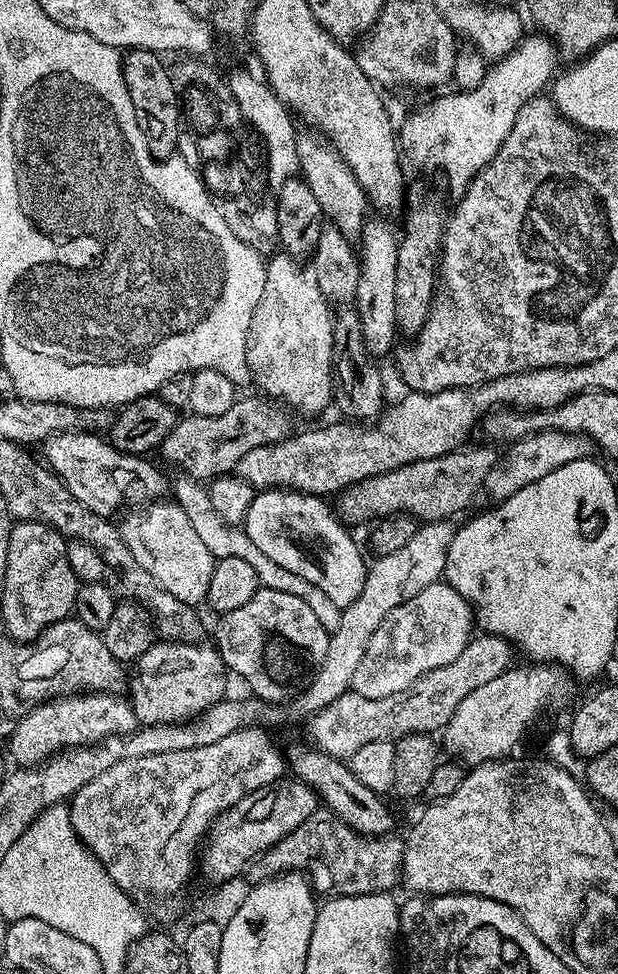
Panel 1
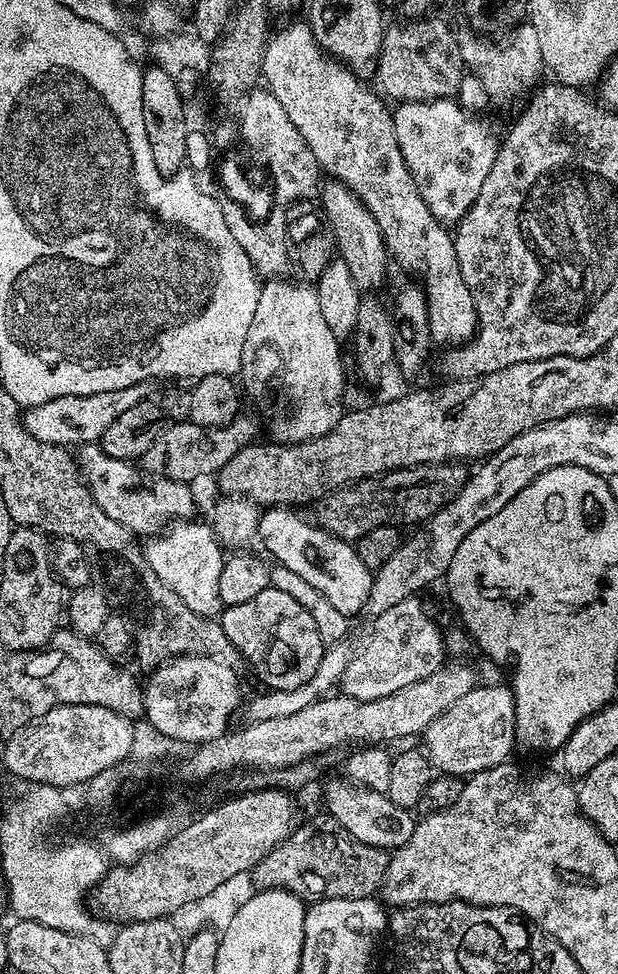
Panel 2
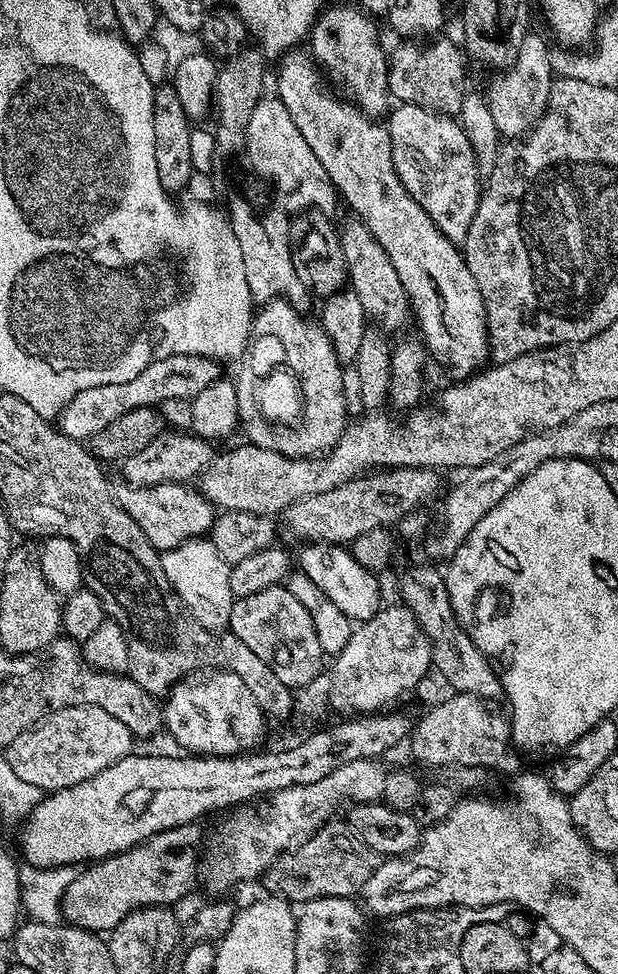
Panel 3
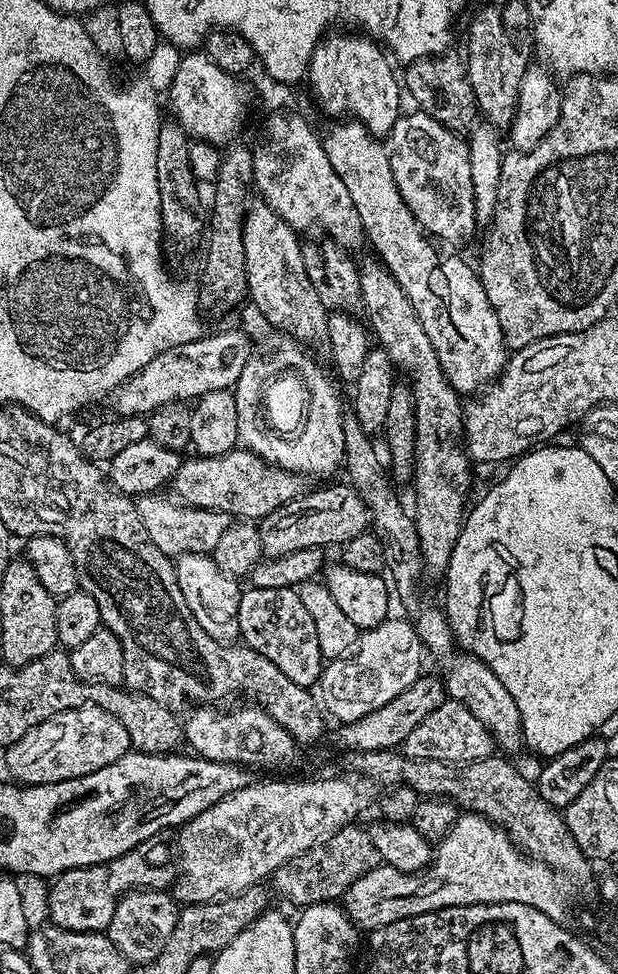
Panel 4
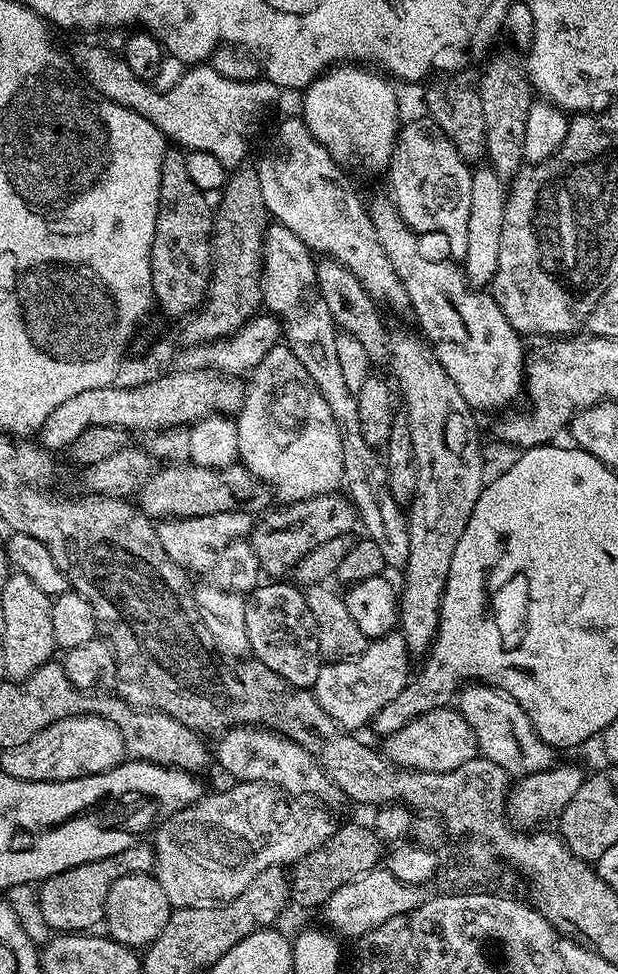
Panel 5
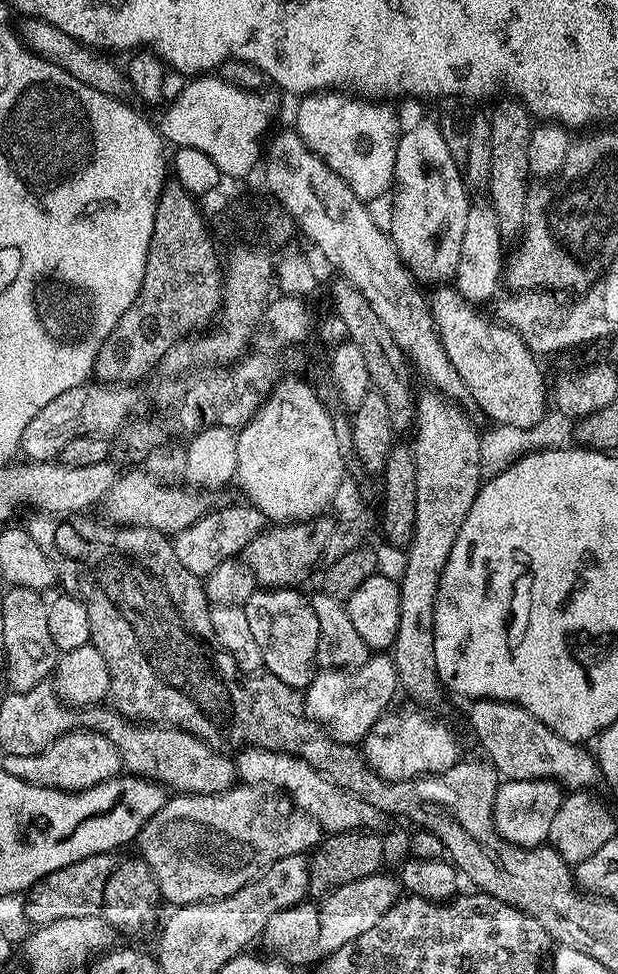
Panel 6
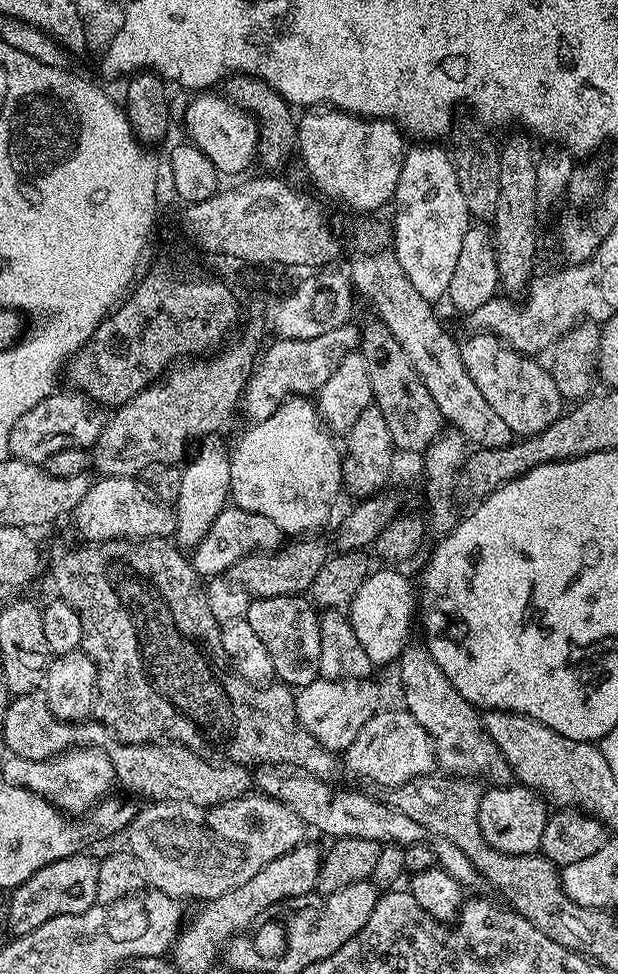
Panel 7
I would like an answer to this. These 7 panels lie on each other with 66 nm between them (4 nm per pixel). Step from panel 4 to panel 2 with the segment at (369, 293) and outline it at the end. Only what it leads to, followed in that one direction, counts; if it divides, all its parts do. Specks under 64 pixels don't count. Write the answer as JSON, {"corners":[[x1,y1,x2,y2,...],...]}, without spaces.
{"corners":[[339,182,326,184,323,185,318,200,322,205,324,219,332,230,335,251,341,259,344,259,346,266,350,266,350,274,354,274,354,282,361,290,380,290,376,288,382,287,384,279,388,276,390,257,388,249,384,246,382,230,378,230,378,222,374,214,366,210,366,206,348,189,346,184]]}

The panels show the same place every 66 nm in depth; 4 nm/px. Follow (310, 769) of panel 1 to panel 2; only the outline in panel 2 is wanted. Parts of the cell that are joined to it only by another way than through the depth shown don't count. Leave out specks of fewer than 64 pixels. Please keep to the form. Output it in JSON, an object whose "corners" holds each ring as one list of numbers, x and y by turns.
{"corners":[[340,775,327,780,324,786,325,811,352,837,375,848,395,850,410,840,417,826,409,809,400,807,387,793,370,790,363,784]]}

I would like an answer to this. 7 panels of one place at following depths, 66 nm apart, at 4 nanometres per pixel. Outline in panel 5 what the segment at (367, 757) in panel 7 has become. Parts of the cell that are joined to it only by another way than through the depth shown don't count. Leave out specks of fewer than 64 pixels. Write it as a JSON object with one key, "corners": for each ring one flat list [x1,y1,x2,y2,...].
{"corners":[[452,706,435,708,410,720,406,726,402,726,402,730,387,736,383,744,384,755,400,768,413,768,427,772,458,770,462,762,470,762,478,756,474,730,470,730,466,718,462,718,462,714]]}

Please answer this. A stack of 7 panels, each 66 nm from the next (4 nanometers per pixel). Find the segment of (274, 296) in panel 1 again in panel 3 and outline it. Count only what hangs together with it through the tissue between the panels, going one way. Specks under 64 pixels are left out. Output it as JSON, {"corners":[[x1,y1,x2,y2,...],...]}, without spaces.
{"corners":[[271,300,265,303,263,307,255,313,252,321,252,334,248,342,248,347,245,348,243,356,238,361,240,373,234,376,234,383,238,390,238,414,240,415,239,427,244,428,244,432,249,441,258,446,262,446,266,450,274,450,281,452,287,456,315,456,329,452,334,445,342,438,344,429,349,423,350,415,348,416,348,404,344,401,344,372,339,358,334,354,334,350,330,346,330,338,324,333,323,328,319,323,308,321,309,317,305,313,299,312,292,304,288,304,285,300]]}

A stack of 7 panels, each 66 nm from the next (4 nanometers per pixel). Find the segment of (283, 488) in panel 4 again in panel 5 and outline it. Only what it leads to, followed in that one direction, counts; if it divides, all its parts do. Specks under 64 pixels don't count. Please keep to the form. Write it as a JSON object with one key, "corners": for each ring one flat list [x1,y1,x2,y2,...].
{"corners":[[191,462,161,468,138,491,138,507,150,518,194,518,223,512,260,514,274,500,268,485,239,462,224,468,203,468]]}

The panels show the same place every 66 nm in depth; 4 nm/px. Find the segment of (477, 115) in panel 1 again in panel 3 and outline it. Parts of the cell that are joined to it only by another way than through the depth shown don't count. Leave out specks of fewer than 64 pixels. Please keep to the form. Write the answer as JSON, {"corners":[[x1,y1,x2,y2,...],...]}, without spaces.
{"corners":[[400,104,391,109,386,120,386,127,392,143,394,170,402,182,402,186,406,186,410,198,414,198,414,202,418,202,422,206,422,210,426,210,426,214,430,214,432,220,440,218,440,222,444,222,442,220,444,216,464,216,464,210,468,210,464,206,468,206,468,204,470,204,470,214,476,213,474,198,480,198,482,191,480,165,476,162,470,138,453,117,441,116,438,112,428,111,416,104]]}

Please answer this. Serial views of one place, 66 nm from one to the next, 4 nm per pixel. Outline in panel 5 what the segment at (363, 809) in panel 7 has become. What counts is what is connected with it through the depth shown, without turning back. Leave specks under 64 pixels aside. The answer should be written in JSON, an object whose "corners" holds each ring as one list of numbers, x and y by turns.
{"corners":[[241,726,219,733,220,740,214,744,214,760,221,764,236,782,246,784,273,784,297,797,315,798,332,806,338,797,338,790,324,774,324,769,300,744,281,736,279,732,263,726]]}

